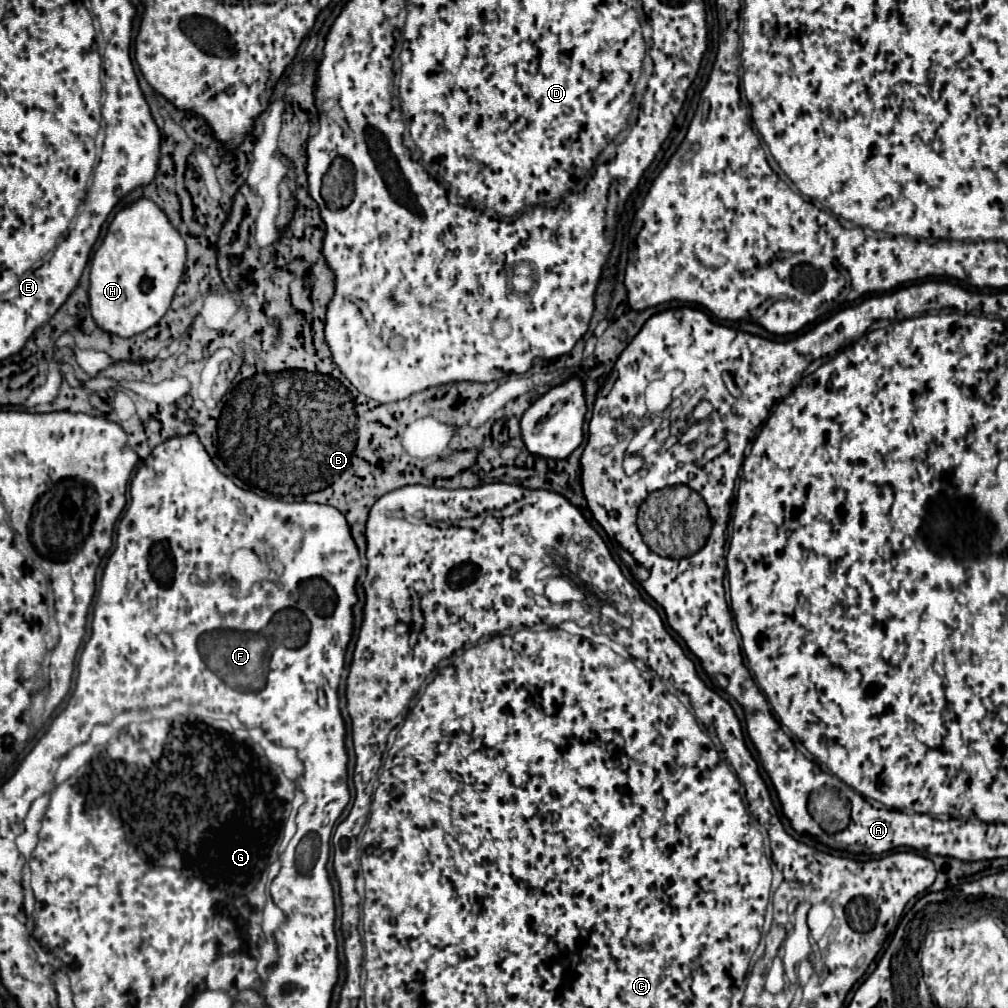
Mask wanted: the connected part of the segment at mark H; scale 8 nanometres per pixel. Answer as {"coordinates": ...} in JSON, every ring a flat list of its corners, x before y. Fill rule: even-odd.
{"coordinates":[[149,199,119,211,91,259,89,307,95,323,123,339,147,331,167,313,185,267,185,241]]}

